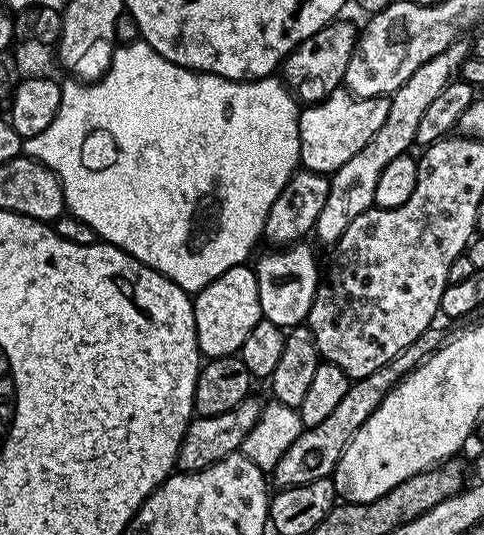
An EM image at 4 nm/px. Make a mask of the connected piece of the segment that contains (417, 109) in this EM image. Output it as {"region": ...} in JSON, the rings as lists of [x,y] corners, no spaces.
{"region":[[[463,41],[455,42],[443,53],[421,65],[409,81],[405,81],[405,85],[401,85],[394,95],[390,96],[391,104],[389,113],[385,116],[385,125],[381,125],[381,129],[373,133],[369,145],[365,145],[361,153],[349,157],[349,161],[345,161],[345,165],[341,165],[341,169],[337,169],[330,176],[329,198],[321,209],[321,217],[317,217],[315,222],[314,238],[319,238],[323,243],[331,243],[330,245],[338,244],[345,229],[349,229],[349,225],[357,221],[361,213],[370,211],[375,206],[377,180],[380,179],[382,171],[387,168],[389,161],[408,154],[416,146],[417,125],[425,114],[425,108],[433,105],[437,93],[441,93],[441,89],[445,89],[445,85],[456,78],[457,72],[468,57],[468,44]]]}

